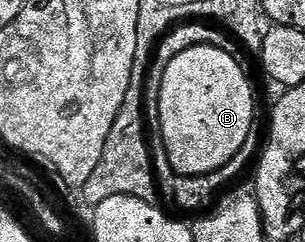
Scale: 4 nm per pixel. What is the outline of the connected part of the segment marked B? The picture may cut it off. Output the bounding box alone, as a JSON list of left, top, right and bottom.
[159,46,256,176]

